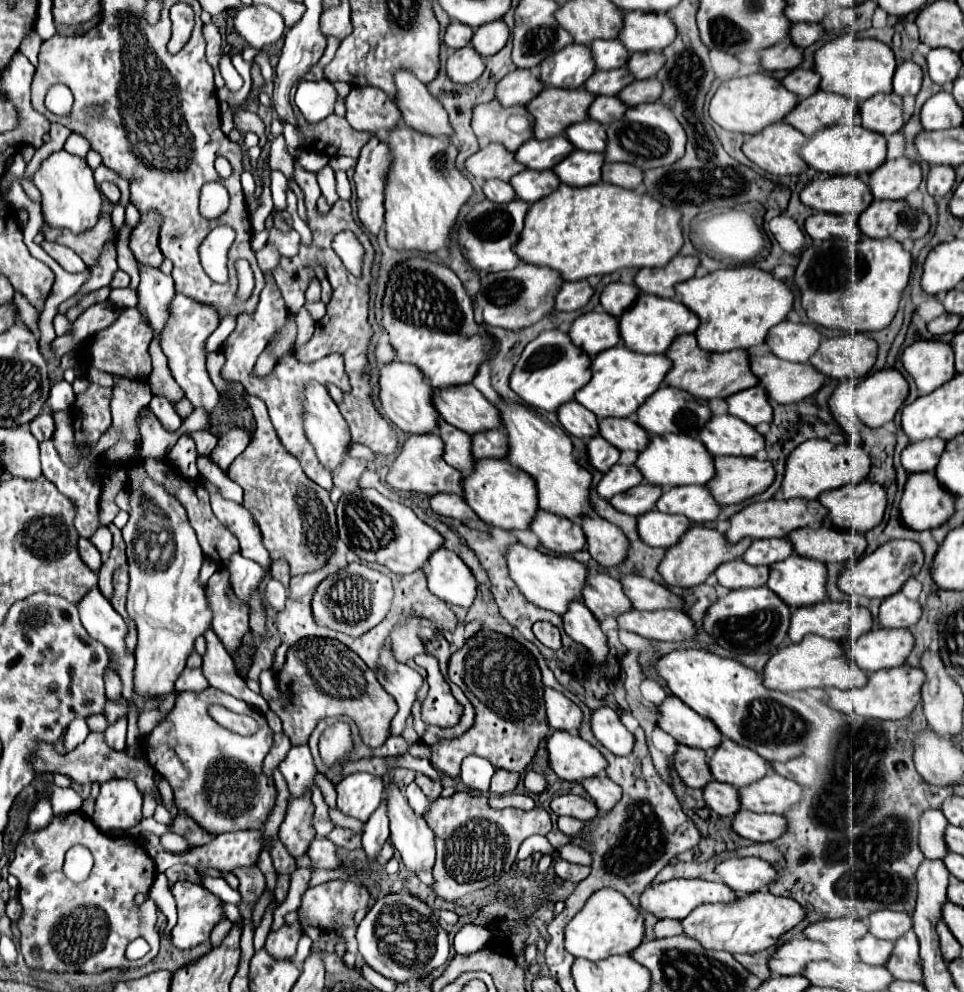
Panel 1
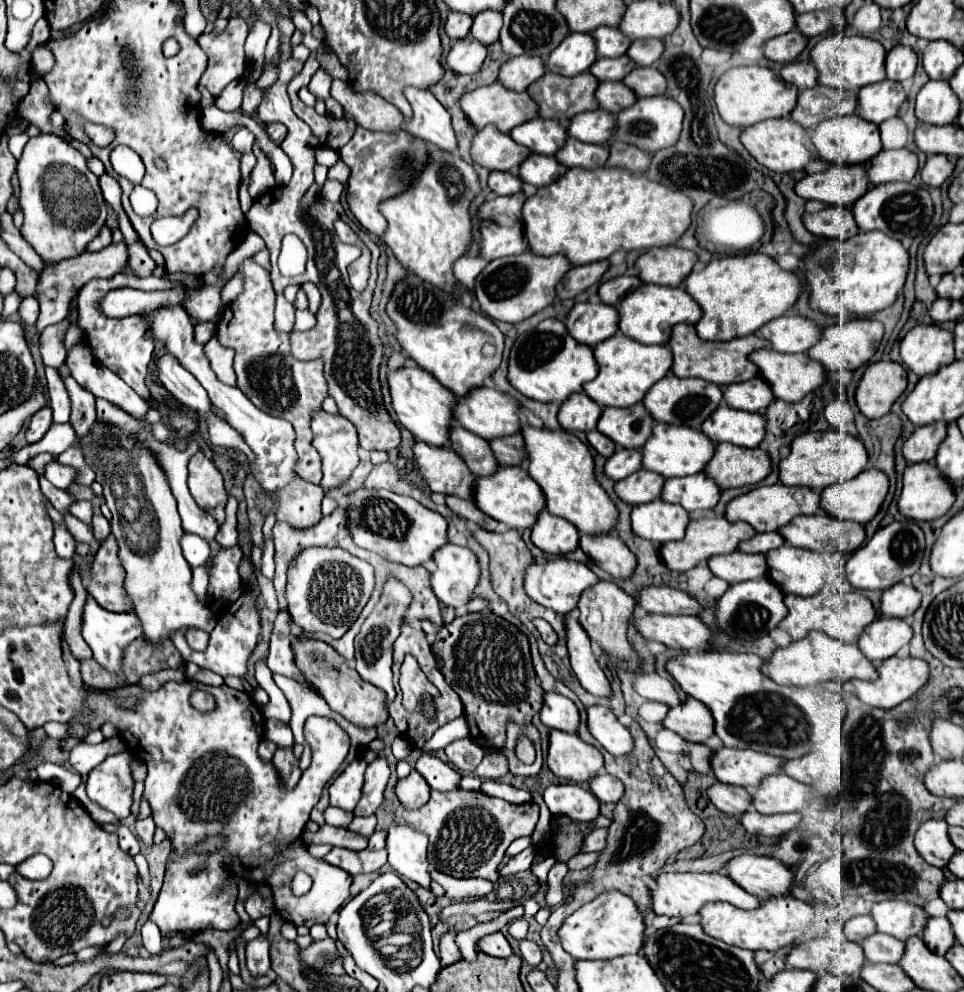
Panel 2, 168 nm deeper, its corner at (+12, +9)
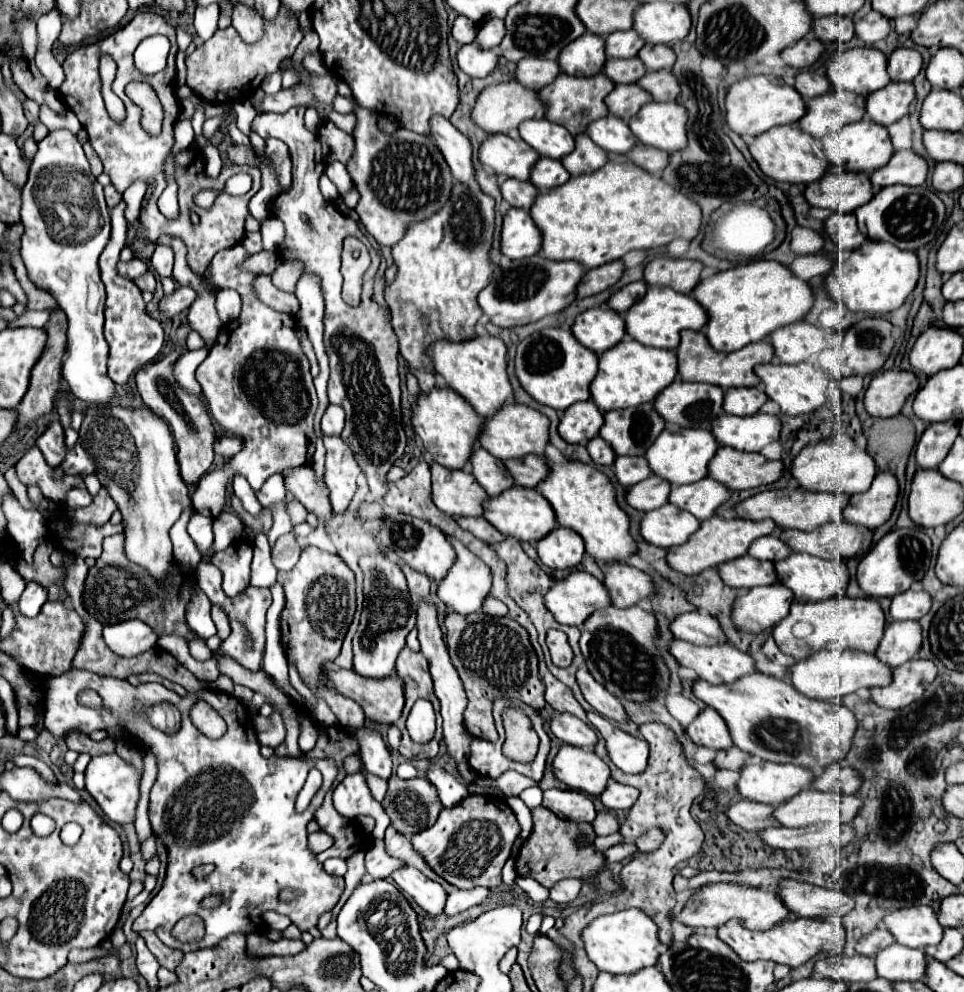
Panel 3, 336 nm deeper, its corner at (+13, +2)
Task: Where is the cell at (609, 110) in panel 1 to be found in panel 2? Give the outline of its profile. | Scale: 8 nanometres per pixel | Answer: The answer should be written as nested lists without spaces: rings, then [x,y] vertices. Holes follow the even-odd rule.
[[[621,81],[599,83],[595,97],[599,101],[599,107],[603,107],[609,113],[619,113],[621,109],[627,109],[637,101],[637,95],[631,93],[631,89]]]

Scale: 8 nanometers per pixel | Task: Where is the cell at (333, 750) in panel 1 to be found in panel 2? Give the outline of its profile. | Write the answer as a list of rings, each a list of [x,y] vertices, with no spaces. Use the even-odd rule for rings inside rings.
[[[167,681],[157,691],[143,691],[143,687],[137,685],[123,685],[117,689],[87,689],[83,685],[85,703],[83,711],[77,713],[69,721],[69,737],[83,739],[85,733],[91,733],[99,729],[103,723],[113,723],[123,743],[127,741],[127,749],[133,753],[133,757],[141,757],[147,765],[147,779],[145,779],[145,793],[143,797],[149,801],[153,811],[153,821],[157,827],[161,827],[171,841],[173,849],[167,863],[167,877],[161,887],[161,893],[155,901],[155,907],[149,915],[149,919],[159,927],[161,935],[173,935],[181,933],[183,937],[193,937],[195,933],[203,929],[221,929],[229,931],[237,927],[237,913],[235,913],[235,899],[237,899],[237,885],[239,877],[235,875],[233,867],[235,863],[241,863],[245,869],[261,867],[265,869],[263,881],[271,885],[273,889],[273,901],[275,909],[281,913],[285,921],[291,921],[293,925],[305,925],[311,927],[314,924],[324,924],[331,913],[335,913],[345,901],[349,901],[351,893],[351,875],[339,867],[329,865],[323,859],[315,859],[309,855],[301,833],[305,829],[305,823],[309,821],[309,813],[313,805],[319,801],[321,791],[325,783],[333,777],[333,773],[339,769],[343,759],[349,751],[347,733],[339,729],[331,719],[311,716],[304,724],[304,736],[312,750],[311,767],[303,771],[303,777],[295,785],[295,789],[285,789],[279,781],[279,773],[273,767],[271,761],[263,761],[257,753],[257,745],[261,741],[261,713],[257,711],[251,697],[243,691],[231,689],[227,685],[211,687],[205,685],[205,691],[209,691],[215,701],[217,709],[211,713],[199,713],[191,707],[189,695],[193,689],[199,689],[201,685],[195,681]],[[107,695],[135,695],[139,699],[139,705],[135,711],[121,709],[113,703],[113,697]],[[207,837],[223,837],[227,843],[223,843],[221,849],[213,853],[195,853],[195,847],[205,841]],[[207,865],[207,871],[193,875],[193,867]],[[297,871],[305,871],[313,879],[313,887],[303,897],[295,897],[289,889],[291,877]]]

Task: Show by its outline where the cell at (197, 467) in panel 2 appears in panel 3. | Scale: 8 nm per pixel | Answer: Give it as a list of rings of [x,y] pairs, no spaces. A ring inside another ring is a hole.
[[[174,350],[172,354],[168,354],[164,360],[154,362],[144,366],[138,374],[136,374],[136,386],[138,386],[138,394],[142,396],[142,402],[148,410],[152,410],[158,418],[162,418],[176,442],[178,448],[178,464],[180,464],[180,472],[182,472],[182,480],[188,484],[196,484],[212,466],[212,444],[216,440],[216,428],[214,422],[210,420],[204,402],[200,396],[188,396],[184,394],[178,384],[172,378],[172,364],[180,358],[180,352]]]

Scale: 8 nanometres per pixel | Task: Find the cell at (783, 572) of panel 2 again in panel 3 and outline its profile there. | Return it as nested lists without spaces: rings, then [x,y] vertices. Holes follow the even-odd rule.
[[[790,554],[786,560],[774,562],[778,580],[794,592],[796,602],[818,602],[832,596],[844,596],[848,584],[848,568],[842,560],[822,560],[812,554]]]

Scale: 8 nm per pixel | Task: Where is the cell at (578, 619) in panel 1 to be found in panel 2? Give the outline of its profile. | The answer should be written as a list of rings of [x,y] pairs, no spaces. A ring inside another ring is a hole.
[[[567,617],[567,649],[571,655],[571,667],[585,691],[595,697],[611,697],[611,685],[605,673],[601,671],[593,649],[591,639],[583,633],[583,627],[577,619]]]

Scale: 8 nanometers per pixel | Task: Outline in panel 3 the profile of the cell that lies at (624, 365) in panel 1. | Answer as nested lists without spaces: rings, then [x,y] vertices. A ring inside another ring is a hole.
[[[622,340],[614,348],[600,354],[600,366],[594,382],[590,384],[590,394],[600,412],[624,410],[630,406],[646,404],[656,398],[676,376],[676,354],[672,350],[656,350],[638,344],[636,340]]]

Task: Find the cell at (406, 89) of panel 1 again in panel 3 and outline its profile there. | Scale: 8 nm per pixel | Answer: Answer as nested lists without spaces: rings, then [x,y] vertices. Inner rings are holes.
[[[444,116],[430,118],[430,138],[436,142],[438,150],[442,152],[444,160],[448,162],[458,182],[466,184],[470,178],[474,178],[470,140],[462,132],[458,132],[448,118]]]

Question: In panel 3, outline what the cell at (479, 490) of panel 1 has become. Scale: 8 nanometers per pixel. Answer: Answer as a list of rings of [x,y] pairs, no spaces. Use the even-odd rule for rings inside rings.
[[[508,488],[506,492],[488,498],[484,504],[484,518],[496,528],[500,530],[504,536],[512,536],[518,538],[520,542],[528,540],[528,542],[538,542],[540,538],[544,538],[554,526],[554,510],[550,508],[550,504],[546,504],[546,498],[536,490],[536,488]]]

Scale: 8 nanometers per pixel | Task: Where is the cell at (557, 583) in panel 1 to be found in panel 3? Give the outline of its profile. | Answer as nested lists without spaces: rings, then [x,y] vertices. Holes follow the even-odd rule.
[[[574,570],[570,576],[552,584],[544,596],[544,604],[560,624],[580,626],[586,616],[606,608],[610,596],[604,584],[592,574]]]

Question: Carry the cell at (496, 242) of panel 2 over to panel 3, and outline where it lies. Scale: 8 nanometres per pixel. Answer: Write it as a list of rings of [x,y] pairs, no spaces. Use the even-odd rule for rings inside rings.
[[[510,208],[502,220],[500,252],[512,260],[534,256],[540,250],[542,236],[526,210]]]

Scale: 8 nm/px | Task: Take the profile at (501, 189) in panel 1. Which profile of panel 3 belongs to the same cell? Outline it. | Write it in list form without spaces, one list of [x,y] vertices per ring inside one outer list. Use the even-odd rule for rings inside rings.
[[[508,178],[500,184],[500,192],[502,192],[502,198],[514,206],[514,208],[522,208],[522,210],[528,210],[538,194],[538,190],[530,184],[530,182],[518,182],[514,178]]]

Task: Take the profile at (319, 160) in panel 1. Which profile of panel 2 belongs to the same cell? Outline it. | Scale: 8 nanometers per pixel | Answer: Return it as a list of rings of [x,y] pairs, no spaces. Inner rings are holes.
[[[329,147],[317,149],[317,163],[325,165],[325,167],[333,167],[337,161],[339,161],[339,153],[335,149],[329,149]]]

